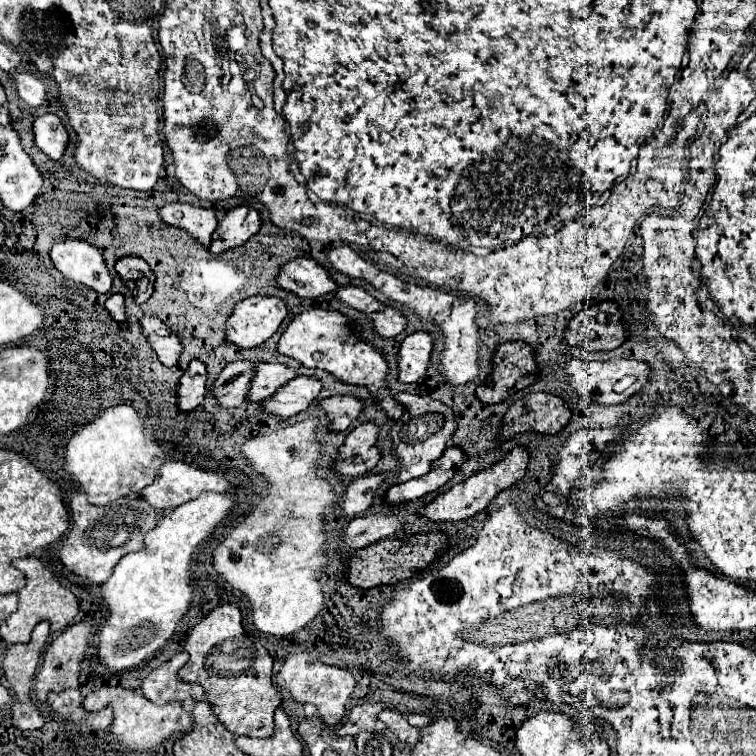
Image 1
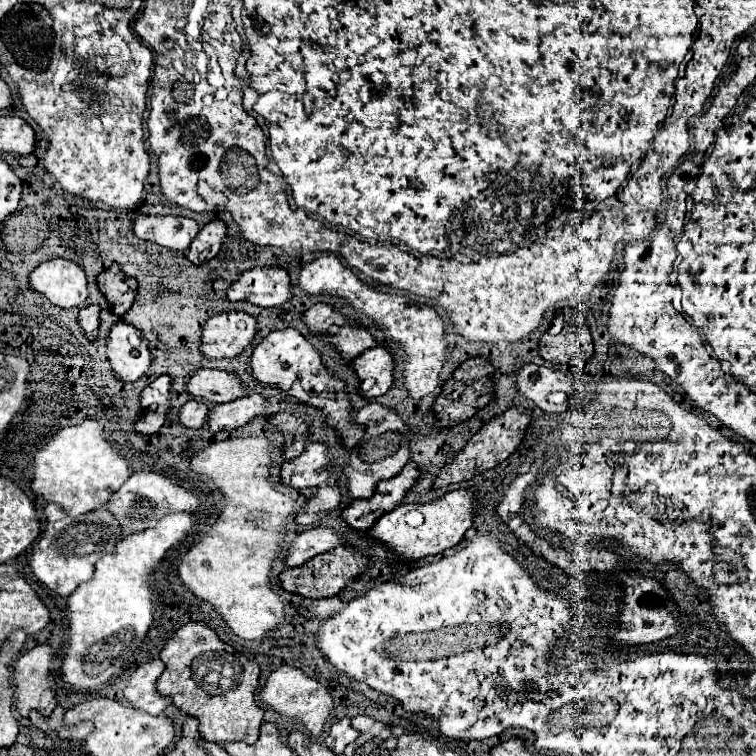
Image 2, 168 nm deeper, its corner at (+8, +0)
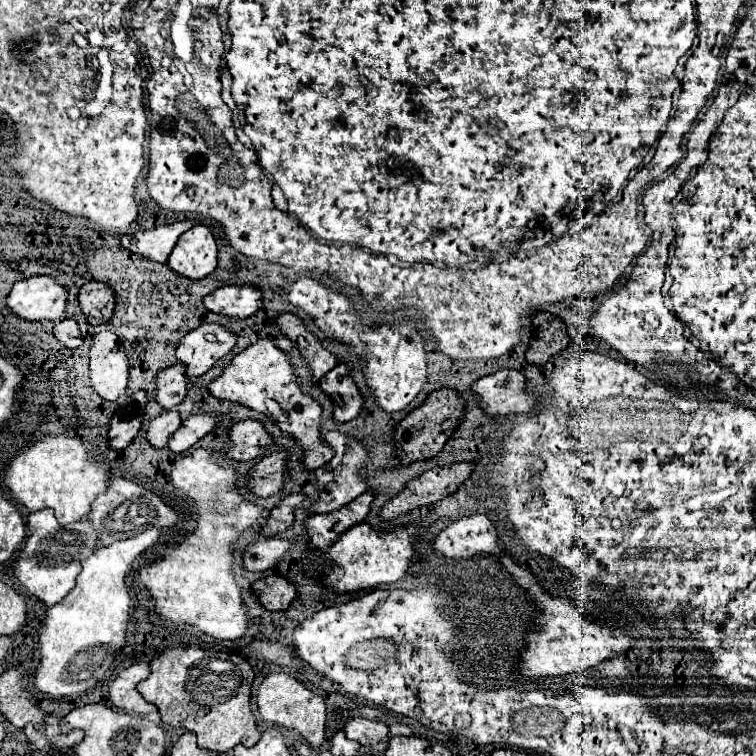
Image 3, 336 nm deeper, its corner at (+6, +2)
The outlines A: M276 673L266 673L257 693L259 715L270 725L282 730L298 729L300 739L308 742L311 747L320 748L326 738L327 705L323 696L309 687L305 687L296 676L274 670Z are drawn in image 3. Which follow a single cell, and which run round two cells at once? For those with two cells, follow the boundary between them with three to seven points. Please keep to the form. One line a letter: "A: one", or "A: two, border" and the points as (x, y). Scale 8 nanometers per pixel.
A: one

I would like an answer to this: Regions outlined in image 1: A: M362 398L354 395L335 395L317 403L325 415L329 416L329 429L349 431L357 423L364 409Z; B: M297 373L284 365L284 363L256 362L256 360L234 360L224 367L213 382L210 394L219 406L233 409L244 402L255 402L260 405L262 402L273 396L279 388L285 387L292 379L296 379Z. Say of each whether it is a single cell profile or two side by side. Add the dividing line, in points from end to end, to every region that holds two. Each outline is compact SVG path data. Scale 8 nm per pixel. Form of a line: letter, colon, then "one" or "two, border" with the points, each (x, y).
A: one
B: two, border (257, 362), (246, 396), (247, 401)

